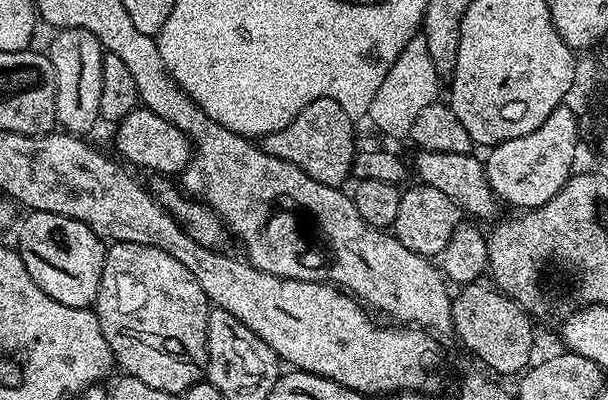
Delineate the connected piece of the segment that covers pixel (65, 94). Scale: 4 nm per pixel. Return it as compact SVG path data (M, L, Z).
M86 29L57 30L52 44L46 47L50 65L54 69L56 86L56 121L65 132L85 133L100 119L102 105L102 65L106 54L98 37Z

